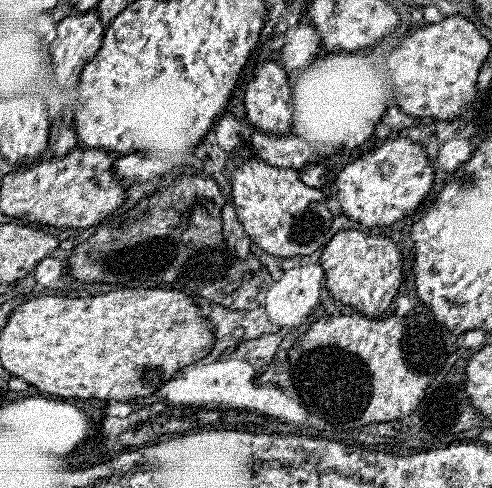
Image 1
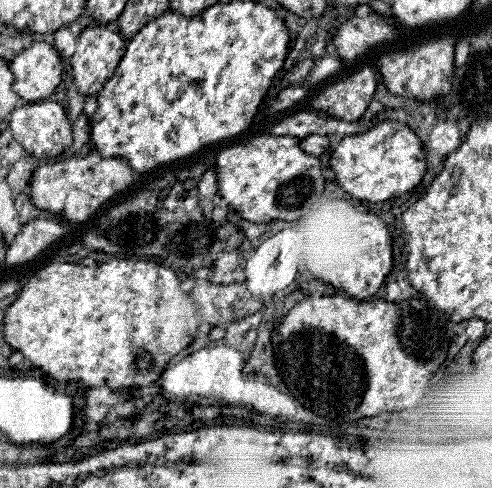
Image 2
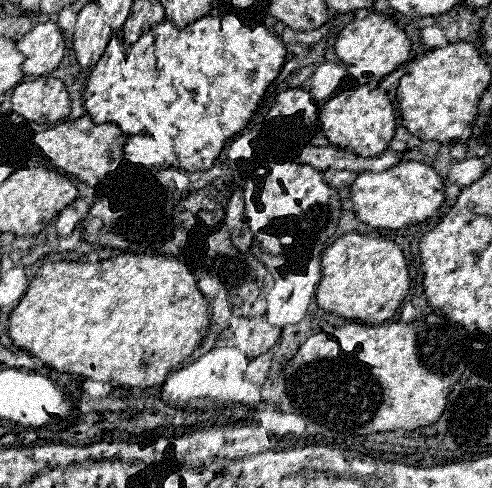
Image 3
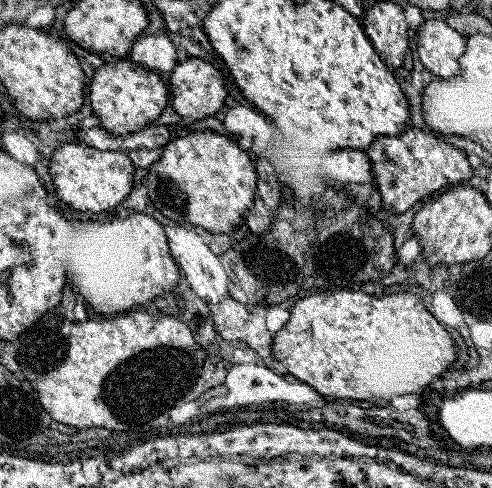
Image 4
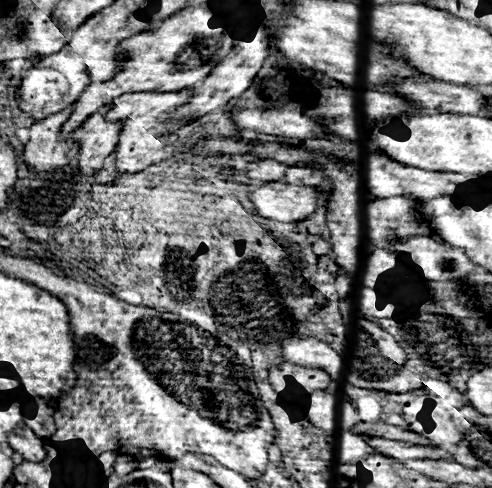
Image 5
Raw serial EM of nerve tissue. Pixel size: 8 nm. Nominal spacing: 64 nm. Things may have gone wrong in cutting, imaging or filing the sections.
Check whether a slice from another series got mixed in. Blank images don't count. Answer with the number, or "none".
5

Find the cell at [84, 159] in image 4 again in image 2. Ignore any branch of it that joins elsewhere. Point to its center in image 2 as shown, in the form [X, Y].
[388, 161]

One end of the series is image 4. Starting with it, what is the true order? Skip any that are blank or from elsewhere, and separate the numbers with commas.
4, 3, 2, 1

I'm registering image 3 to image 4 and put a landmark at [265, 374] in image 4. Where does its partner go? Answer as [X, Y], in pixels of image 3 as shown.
[216, 357]

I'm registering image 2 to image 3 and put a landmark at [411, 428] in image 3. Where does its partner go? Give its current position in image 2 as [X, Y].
[397, 410]

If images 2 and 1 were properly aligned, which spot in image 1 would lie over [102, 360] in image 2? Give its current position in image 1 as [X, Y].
[107, 377]

